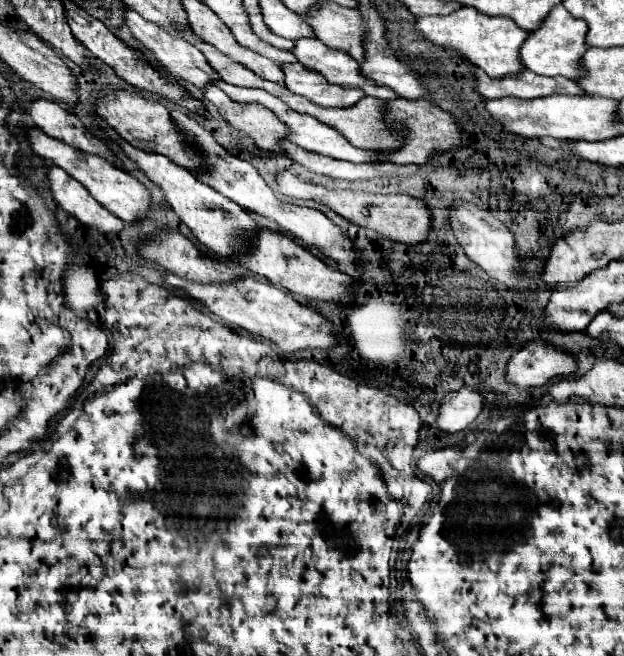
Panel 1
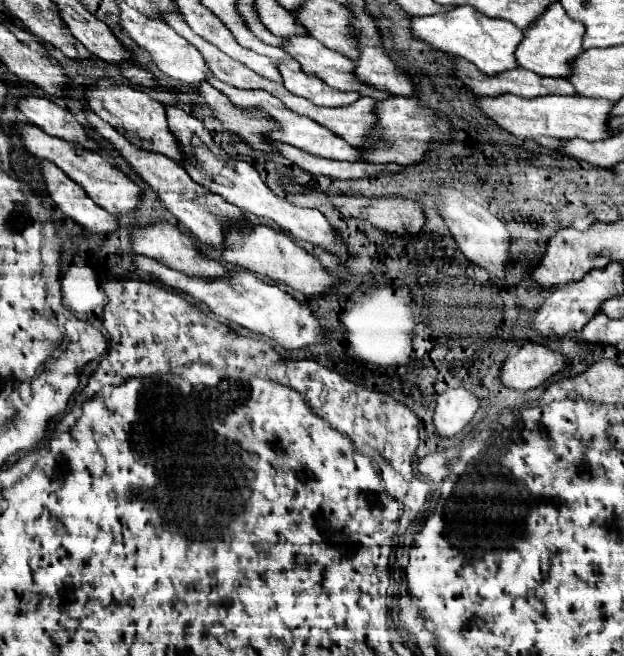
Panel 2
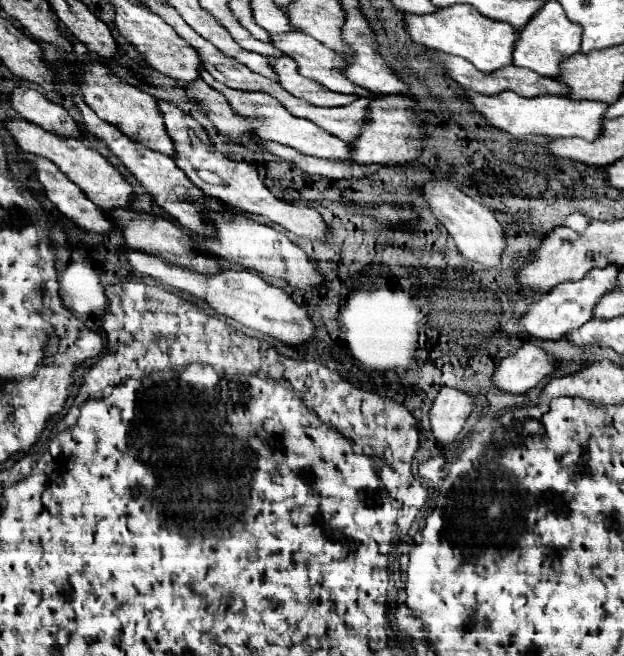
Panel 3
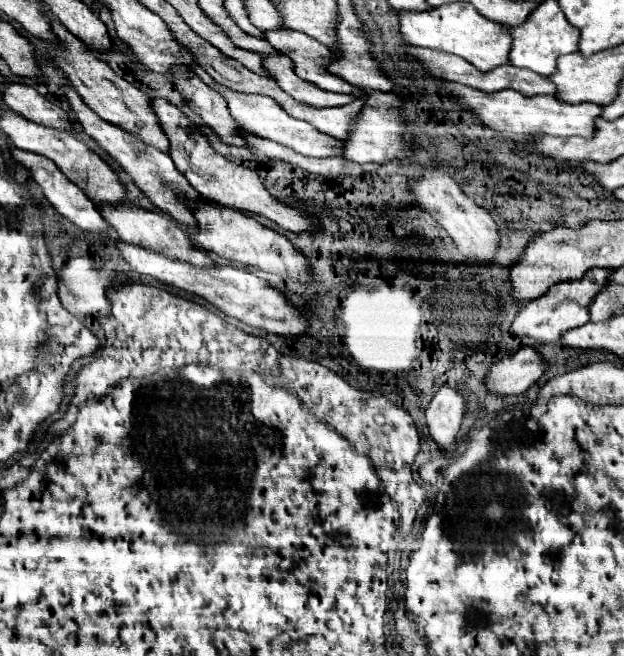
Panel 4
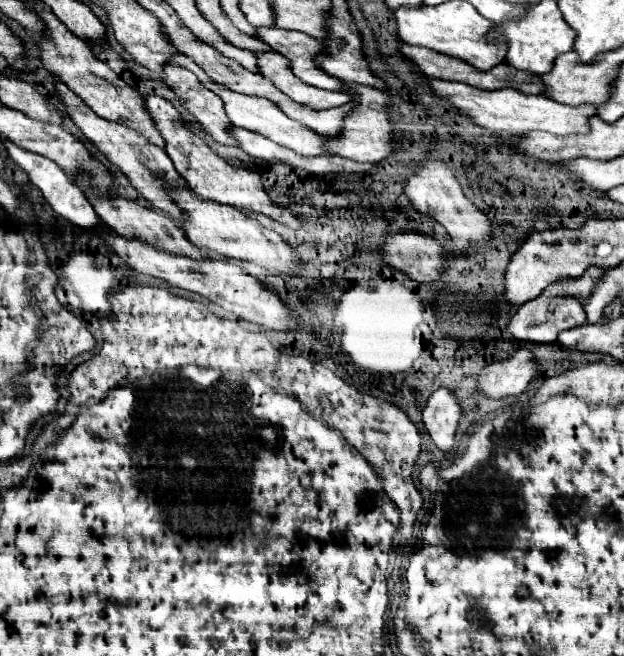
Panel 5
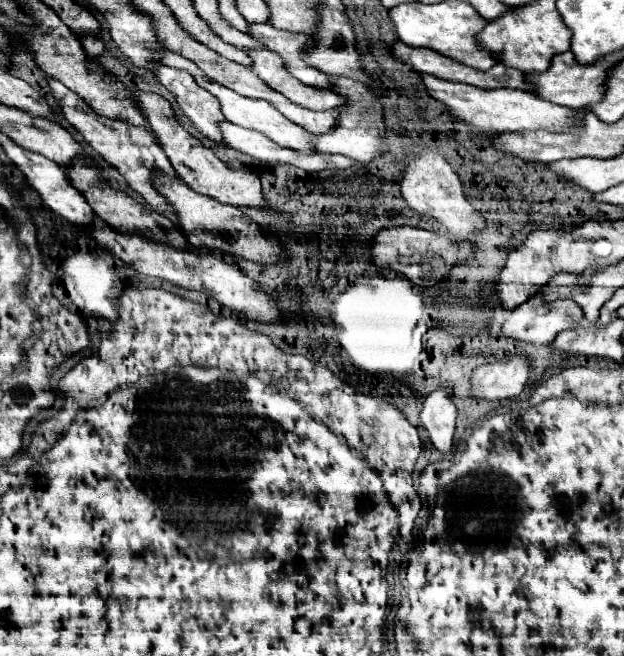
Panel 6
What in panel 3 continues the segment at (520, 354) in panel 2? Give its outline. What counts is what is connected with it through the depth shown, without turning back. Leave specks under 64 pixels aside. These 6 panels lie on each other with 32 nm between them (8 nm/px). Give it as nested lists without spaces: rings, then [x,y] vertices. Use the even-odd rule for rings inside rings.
[[[524,342],[516,354],[504,358],[494,372],[494,384],[500,390],[522,394],[540,384],[542,378],[550,376],[558,368],[560,360],[548,354],[544,348]]]

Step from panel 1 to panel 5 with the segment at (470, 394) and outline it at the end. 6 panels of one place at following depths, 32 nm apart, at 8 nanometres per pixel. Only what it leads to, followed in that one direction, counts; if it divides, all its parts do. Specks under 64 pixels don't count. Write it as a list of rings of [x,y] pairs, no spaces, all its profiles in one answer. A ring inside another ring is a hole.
[[[448,388],[436,390],[430,396],[430,400],[422,412],[428,434],[432,436],[434,444],[444,452],[448,452],[454,444],[454,434],[456,434],[456,428],[460,422],[460,414],[462,414],[460,400]]]

